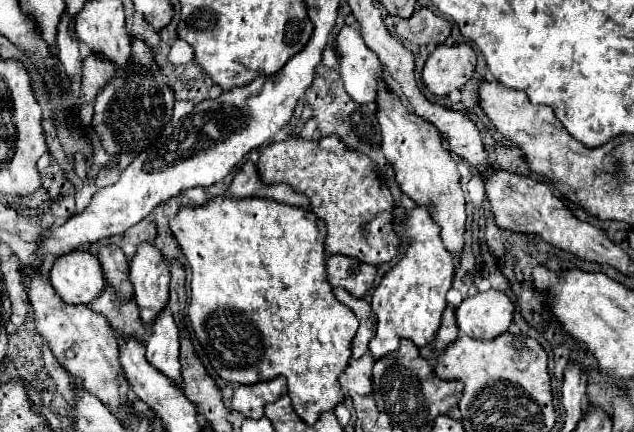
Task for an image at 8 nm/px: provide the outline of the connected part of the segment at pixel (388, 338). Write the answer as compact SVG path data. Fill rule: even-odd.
M414 205L406 211L402 227L408 235L404 257L382 277L380 285L372 293L372 311L378 325L376 335L370 341L370 351L376 359L396 351L402 337L416 343L416 347L424 347L432 341L440 327L440 317L446 307L446 291L454 277L454 259L442 245L440 227L428 215L426 207Z

